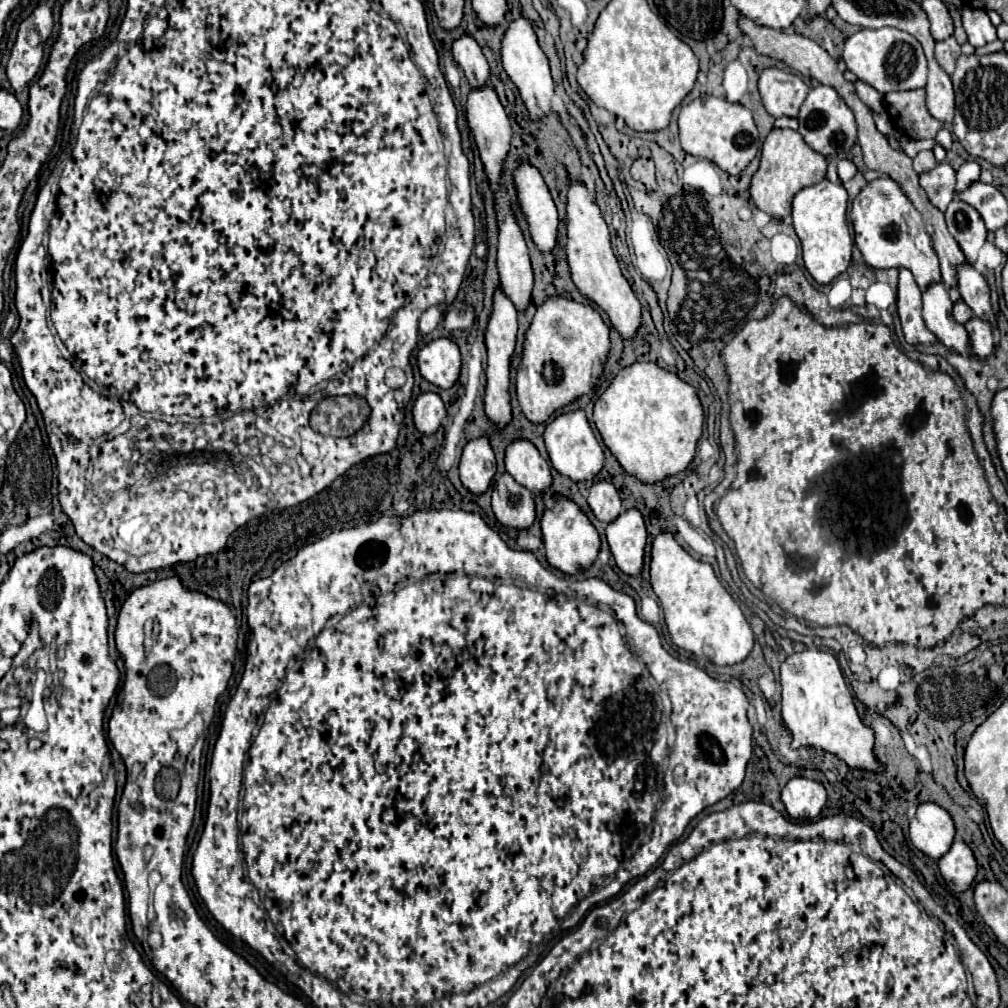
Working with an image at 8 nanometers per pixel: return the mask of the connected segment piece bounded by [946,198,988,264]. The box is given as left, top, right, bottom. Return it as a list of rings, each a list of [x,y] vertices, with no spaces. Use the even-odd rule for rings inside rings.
[[[954,198],[946,210],[946,224],[948,224],[950,234],[956,238],[962,252],[966,254],[968,262],[974,264],[978,258],[978,252],[988,236],[988,230],[984,226],[984,220],[980,218],[978,210],[968,206],[966,202]]]

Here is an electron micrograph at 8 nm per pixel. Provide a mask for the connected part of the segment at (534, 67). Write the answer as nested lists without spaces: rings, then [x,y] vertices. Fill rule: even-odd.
[[[524,16],[512,20],[504,32],[502,66],[504,66],[506,74],[510,76],[510,80],[518,86],[520,96],[526,102],[532,118],[542,118],[546,112],[550,112],[550,102],[554,96],[554,82],[550,76],[550,64],[548,64],[548,58],[538,44],[538,38],[532,30],[532,24]]]

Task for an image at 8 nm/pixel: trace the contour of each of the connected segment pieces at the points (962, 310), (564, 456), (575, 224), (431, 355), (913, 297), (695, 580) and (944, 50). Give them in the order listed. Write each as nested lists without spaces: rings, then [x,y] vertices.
[[[958,302],[958,304],[954,304],[954,318],[956,318],[956,322],[958,324],[964,324],[964,322],[968,322],[968,318],[972,318],[974,314],[972,314],[972,310],[964,304],[964,302]]]
[[[574,410],[574,412],[568,412],[568,414],[560,414],[552,424],[548,424],[548,428],[544,432],[544,442],[546,442],[546,450],[548,450],[552,466],[562,476],[570,478],[572,482],[594,480],[600,474],[600,470],[604,468],[602,446],[598,444],[584,410]]]
[[[582,180],[570,182],[566,210],[568,210],[566,256],[568,256],[568,266],[572,272],[572,282],[582,292],[582,296],[586,296],[594,304],[598,304],[608,314],[612,326],[620,332],[622,340],[632,340],[642,324],[642,304],[638,302],[636,294],[632,292],[628,280],[622,276],[620,264],[612,250],[610,228],[602,216],[598,202],[590,196],[590,190]]]
[[[438,338],[418,352],[420,374],[438,388],[452,388],[460,376],[460,348],[450,338]]]
[[[902,268],[898,282],[898,316],[908,344],[936,344],[936,336],[922,320],[922,292],[912,278],[912,272]]]
[[[660,534],[652,544],[650,584],[660,598],[664,620],[672,642],[716,666],[732,666],[748,658],[754,646],[754,634],[740,606],[716,578],[710,564],[694,560],[672,534]]]
[[[948,36],[946,40],[936,42],[936,60],[948,72],[948,75],[952,75],[954,72],[954,66],[956,66],[956,60],[960,54],[962,54],[960,44],[956,42],[954,36]]]

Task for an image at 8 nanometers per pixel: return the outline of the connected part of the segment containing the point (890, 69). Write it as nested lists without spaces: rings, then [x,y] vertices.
[[[864,28],[846,40],[842,58],[850,72],[854,72],[860,80],[868,82],[880,94],[916,90],[916,88],[926,86],[926,70],[928,68],[926,68],[926,58],[924,58],[922,46],[912,34],[908,34],[904,30]]]

